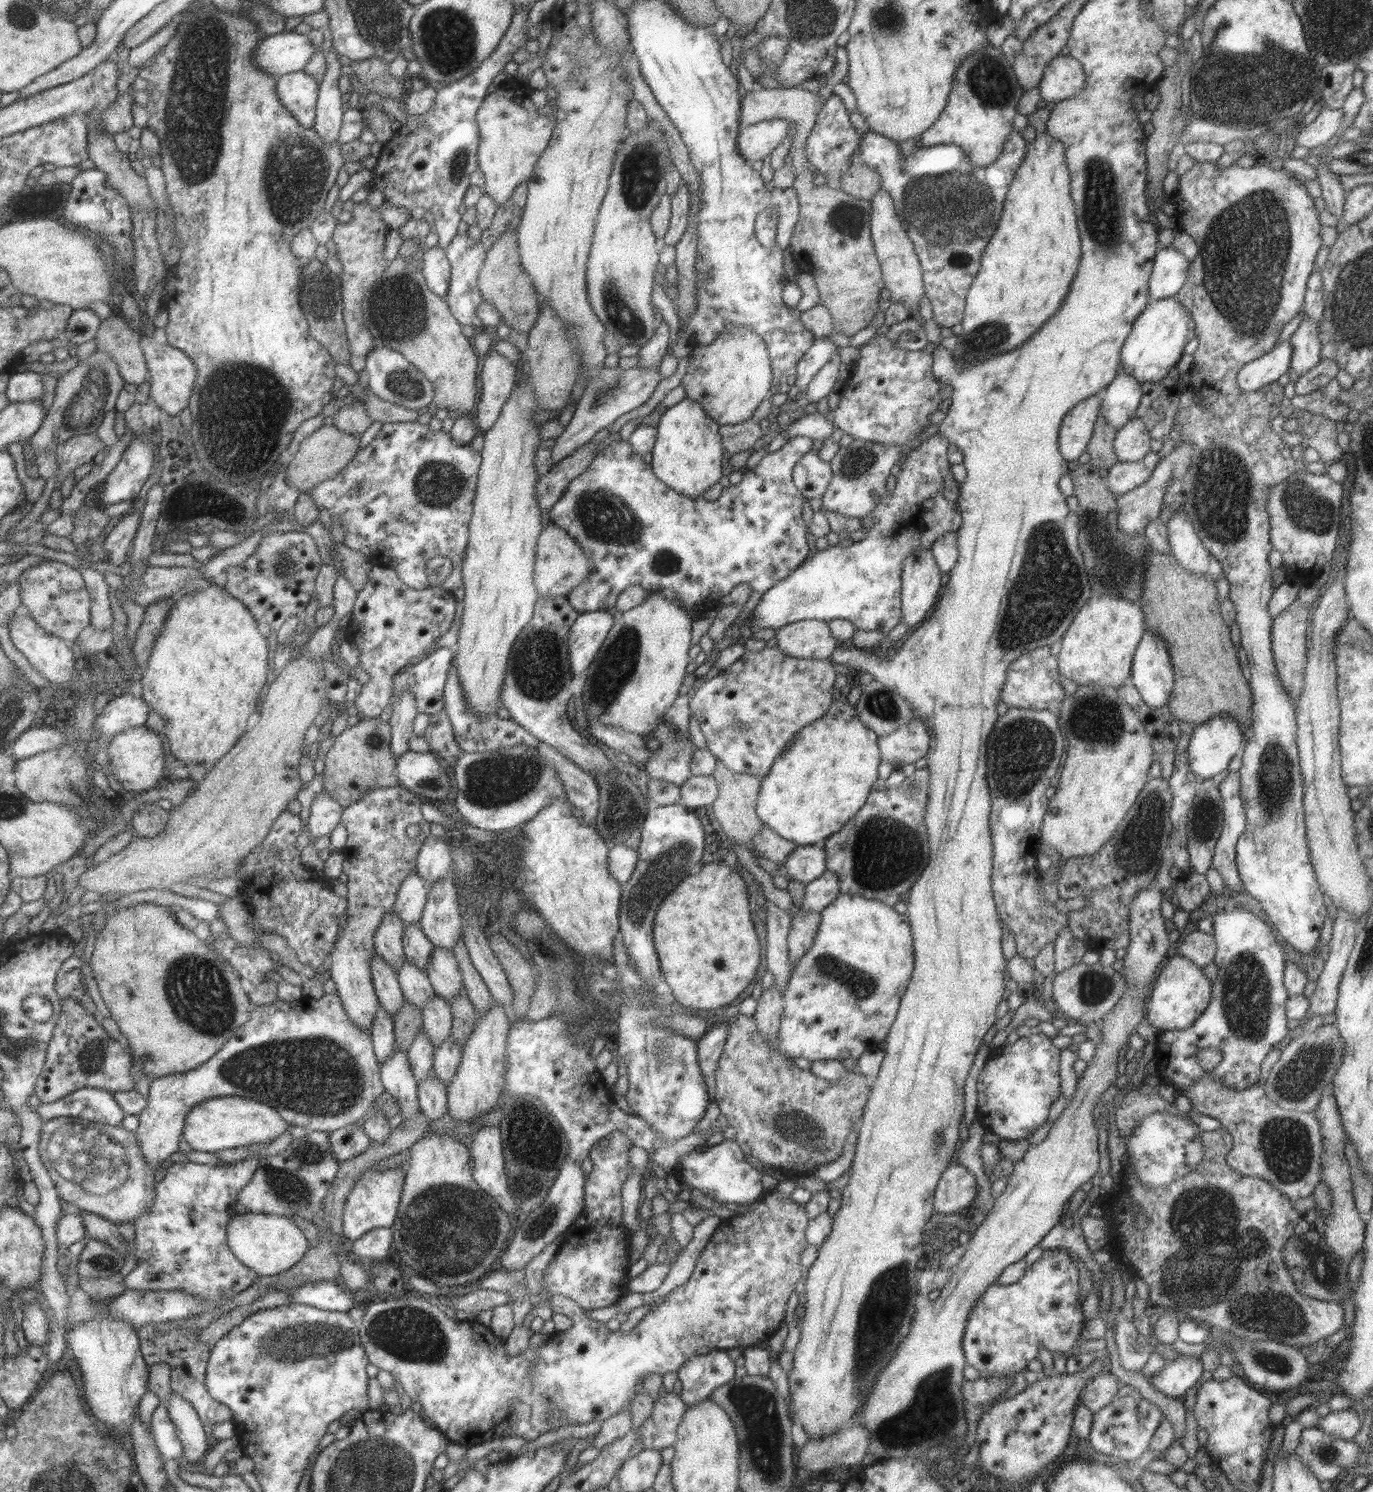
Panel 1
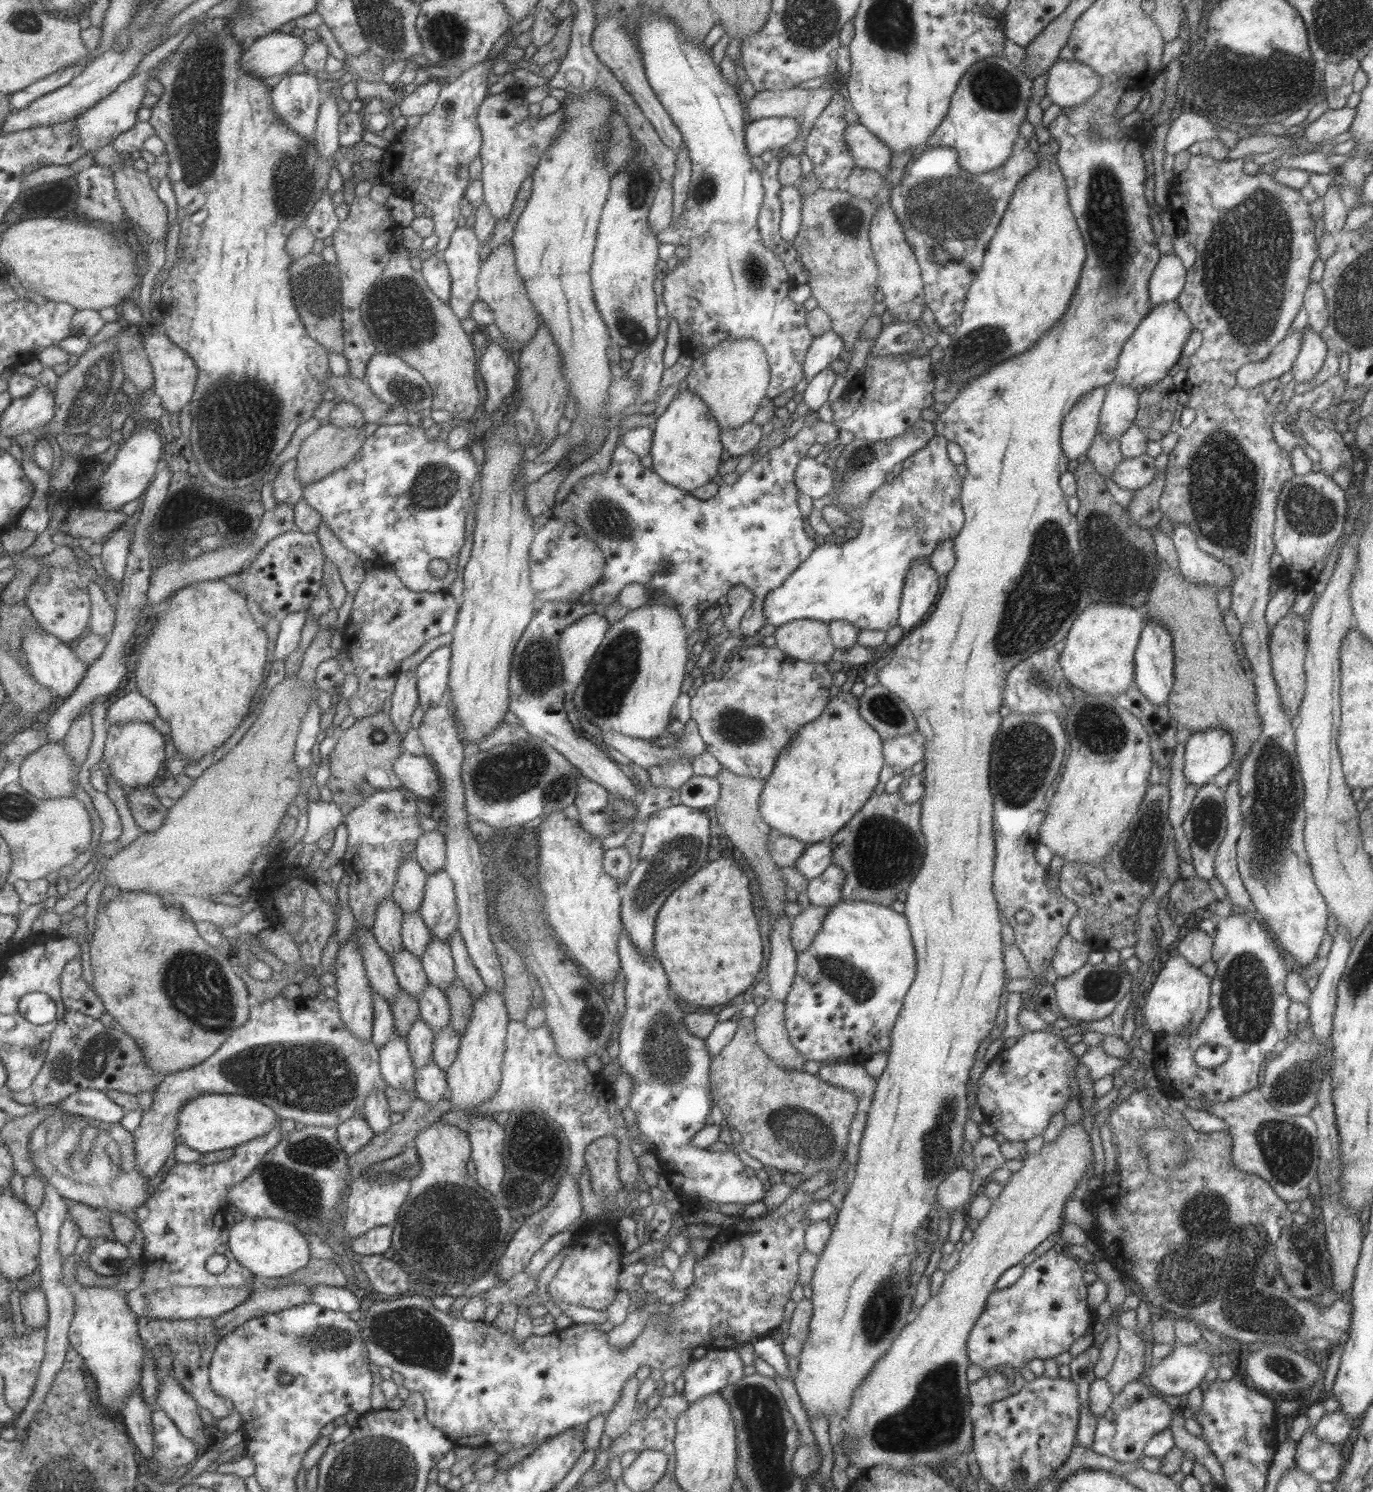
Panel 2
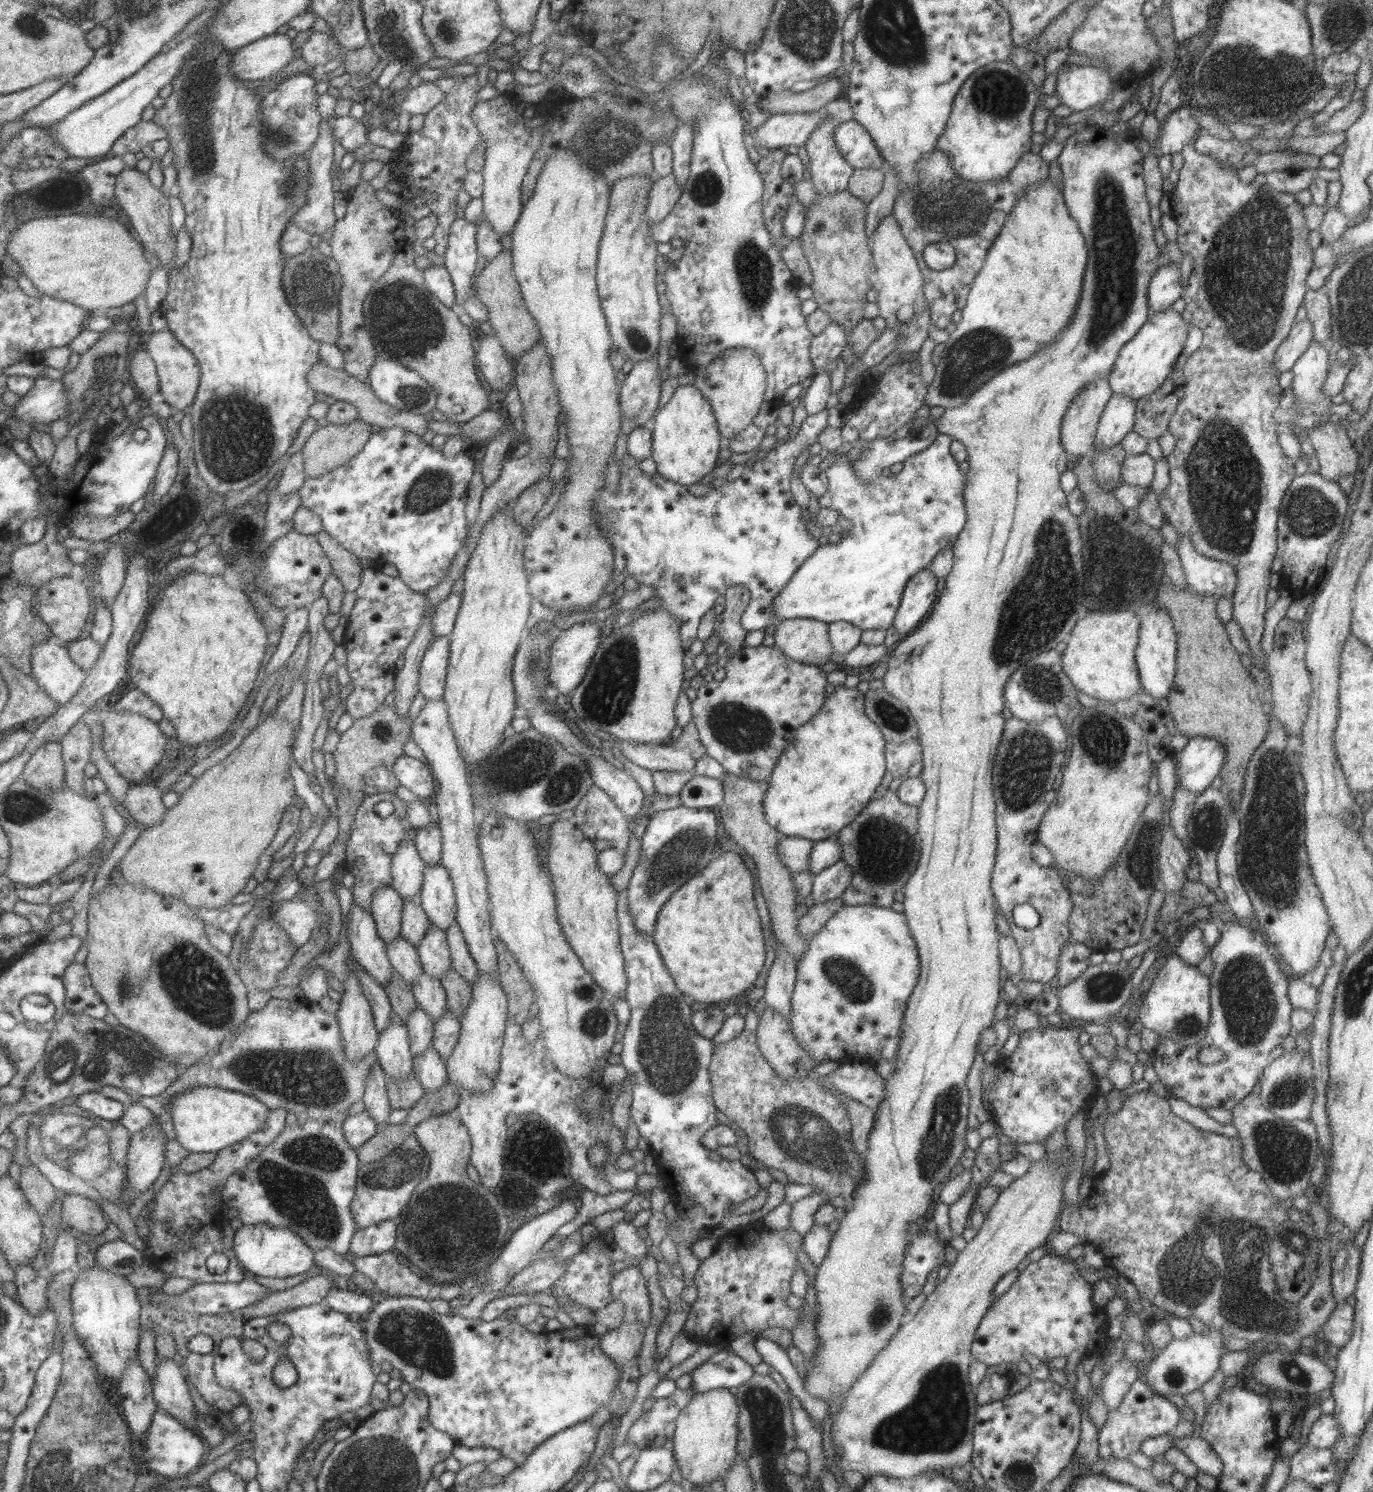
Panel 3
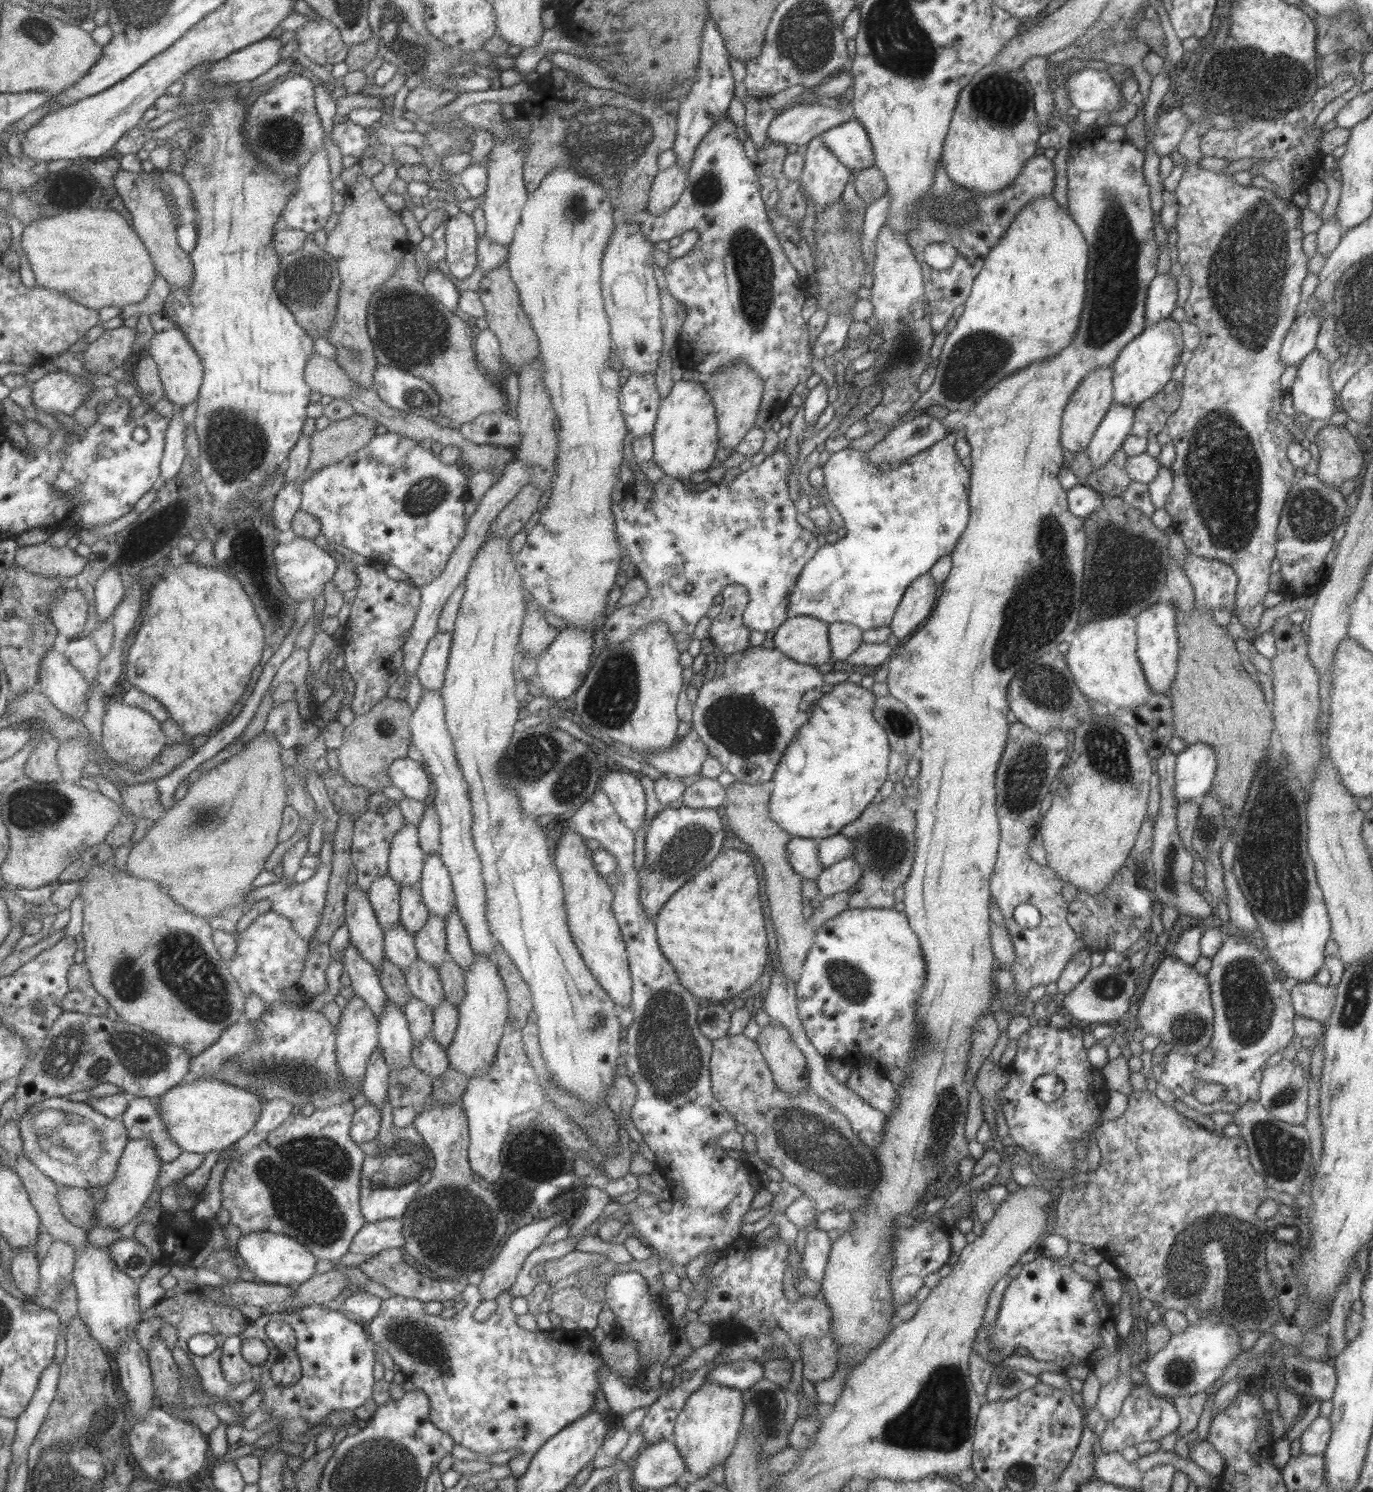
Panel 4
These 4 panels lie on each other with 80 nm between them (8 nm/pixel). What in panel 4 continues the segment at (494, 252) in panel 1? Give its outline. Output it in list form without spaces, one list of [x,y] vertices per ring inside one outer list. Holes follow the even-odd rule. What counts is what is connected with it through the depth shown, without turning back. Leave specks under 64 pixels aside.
[[[501,262],[497,268],[487,271],[482,276],[476,292],[484,308],[483,317],[487,321],[487,329],[497,337],[502,360],[508,370],[515,373],[522,364],[532,361],[539,352],[536,334],[522,309],[517,287],[511,280],[506,262]]]

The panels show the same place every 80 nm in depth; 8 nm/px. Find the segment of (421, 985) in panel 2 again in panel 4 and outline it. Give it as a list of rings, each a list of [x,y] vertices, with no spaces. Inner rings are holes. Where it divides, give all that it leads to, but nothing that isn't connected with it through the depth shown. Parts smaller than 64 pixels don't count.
[[[400,922],[383,934],[384,958],[391,961],[405,974],[418,959],[414,947],[414,937],[407,934]]]

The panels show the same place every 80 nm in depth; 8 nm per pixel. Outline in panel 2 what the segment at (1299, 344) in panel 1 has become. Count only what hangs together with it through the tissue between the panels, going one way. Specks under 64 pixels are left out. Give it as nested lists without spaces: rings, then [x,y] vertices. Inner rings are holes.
[[[1311,327],[1302,330],[1300,340],[1302,341],[1297,356],[1289,370],[1295,384],[1313,379],[1323,364],[1327,353],[1325,343]]]

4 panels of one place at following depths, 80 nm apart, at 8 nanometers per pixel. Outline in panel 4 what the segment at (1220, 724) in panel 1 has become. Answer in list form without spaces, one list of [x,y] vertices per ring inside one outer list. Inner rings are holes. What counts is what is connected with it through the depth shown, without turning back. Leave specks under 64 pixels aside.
[[[1207,744],[1186,746],[1176,755],[1174,766],[1175,806],[1186,800],[1199,801],[1212,788],[1216,754]]]

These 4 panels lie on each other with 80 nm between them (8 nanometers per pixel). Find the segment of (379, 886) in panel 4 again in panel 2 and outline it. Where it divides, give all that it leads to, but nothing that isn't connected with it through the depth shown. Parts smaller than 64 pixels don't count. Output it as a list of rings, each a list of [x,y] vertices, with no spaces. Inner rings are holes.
[[[384,898],[376,908],[372,935],[379,948],[390,957],[402,948],[401,909],[392,901]]]

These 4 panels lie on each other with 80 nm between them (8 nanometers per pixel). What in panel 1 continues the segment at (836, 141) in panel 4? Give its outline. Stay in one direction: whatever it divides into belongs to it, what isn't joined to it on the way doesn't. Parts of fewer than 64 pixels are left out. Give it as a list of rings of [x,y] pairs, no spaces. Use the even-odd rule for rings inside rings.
[[[867,130],[859,135],[859,159],[865,166],[875,169],[881,181],[881,189],[887,192],[894,204],[895,212],[901,226],[912,242],[919,266],[922,270],[924,295],[928,298],[932,308],[932,319],[939,327],[951,327],[959,324],[964,317],[965,297],[977,271],[980,259],[988,240],[991,238],[1003,208],[1005,194],[1009,184],[1015,176],[1015,169],[1019,168],[1027,142],[1020,132],[1011,130],[1007,140],[1003,140],[1003,150],[999,156],[987,166],[971,166],[963,150],[955,144],[939,144],[922,147],[915,150],[911,156],[901,156],[898,144],[887,140],[885,136]]]

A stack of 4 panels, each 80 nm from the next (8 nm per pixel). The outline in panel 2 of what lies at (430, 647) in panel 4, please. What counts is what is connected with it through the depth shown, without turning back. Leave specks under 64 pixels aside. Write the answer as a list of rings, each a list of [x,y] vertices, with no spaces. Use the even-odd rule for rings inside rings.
[[[439,646],[415,668],[418,707],[425,711],[443,703],[448,690],[450,646]]]

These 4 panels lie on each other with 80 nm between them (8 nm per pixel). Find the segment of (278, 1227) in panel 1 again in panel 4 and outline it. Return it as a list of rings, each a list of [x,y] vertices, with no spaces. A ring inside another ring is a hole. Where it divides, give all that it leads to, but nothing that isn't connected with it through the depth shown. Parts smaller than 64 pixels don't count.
[[[249,1232],[239,1235],[236,1240],[236,1251],[245,1262],[247,1269],[263,1283],[295,1287],[313,1274],[317,1258],[312,1252],[293,1237],[273,1232]]]

